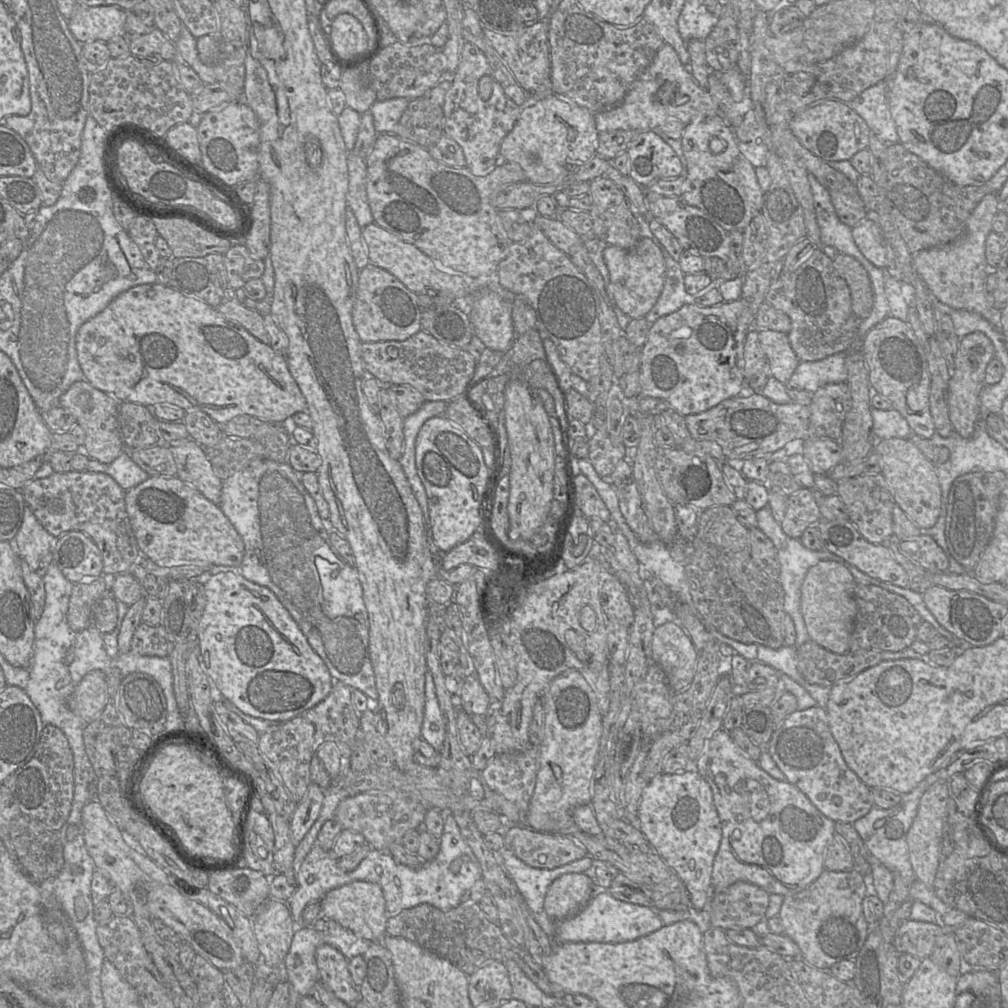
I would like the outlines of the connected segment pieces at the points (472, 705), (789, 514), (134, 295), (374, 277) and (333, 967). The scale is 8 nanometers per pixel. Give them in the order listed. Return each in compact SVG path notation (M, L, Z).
M474 674L459 682L457 694L453 695L453 703L469 715L484 715L492 706L492 700Z
M801 487L788 496L787 509L780 526L788 536L799 539L809 526L818 524L821 519L811 489Z
M158 282L128 289L113 299L103 311L82 324L76 336L76 351L84 380L119 402L138 403L147 408L163 403L183 410L201 410L218 424L225 424L240 415L250 415L267 422L289 423L294 414L307 410L306 400L289 371L284 355L275 352L269 344L260 342L241 325L227 319L202 300Z
M369 263L360 269L352 321L361 342L404 341L421 331L417 294L388 271Z
M322 944L316 948L315 960L319 981L338 999L355 1007L360 993L348 970L348 959L333 946Z

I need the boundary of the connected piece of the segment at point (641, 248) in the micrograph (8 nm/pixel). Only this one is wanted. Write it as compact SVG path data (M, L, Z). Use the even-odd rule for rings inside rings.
M640 238L630 250L608 245L603 258L609 274L607 294L614 307L632 319L641 319L653 308L664 285L666 263L659 247L649 238Z

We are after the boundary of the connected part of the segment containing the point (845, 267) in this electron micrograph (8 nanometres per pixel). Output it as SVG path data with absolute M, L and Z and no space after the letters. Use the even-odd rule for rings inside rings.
M836 253L832 258L839 275L847 282L851 295L851 306L855 316L862 320L873 308L874 293L868 272L853 256Z

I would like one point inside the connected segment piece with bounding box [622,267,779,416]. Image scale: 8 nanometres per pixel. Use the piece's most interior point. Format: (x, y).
(692, 359)

